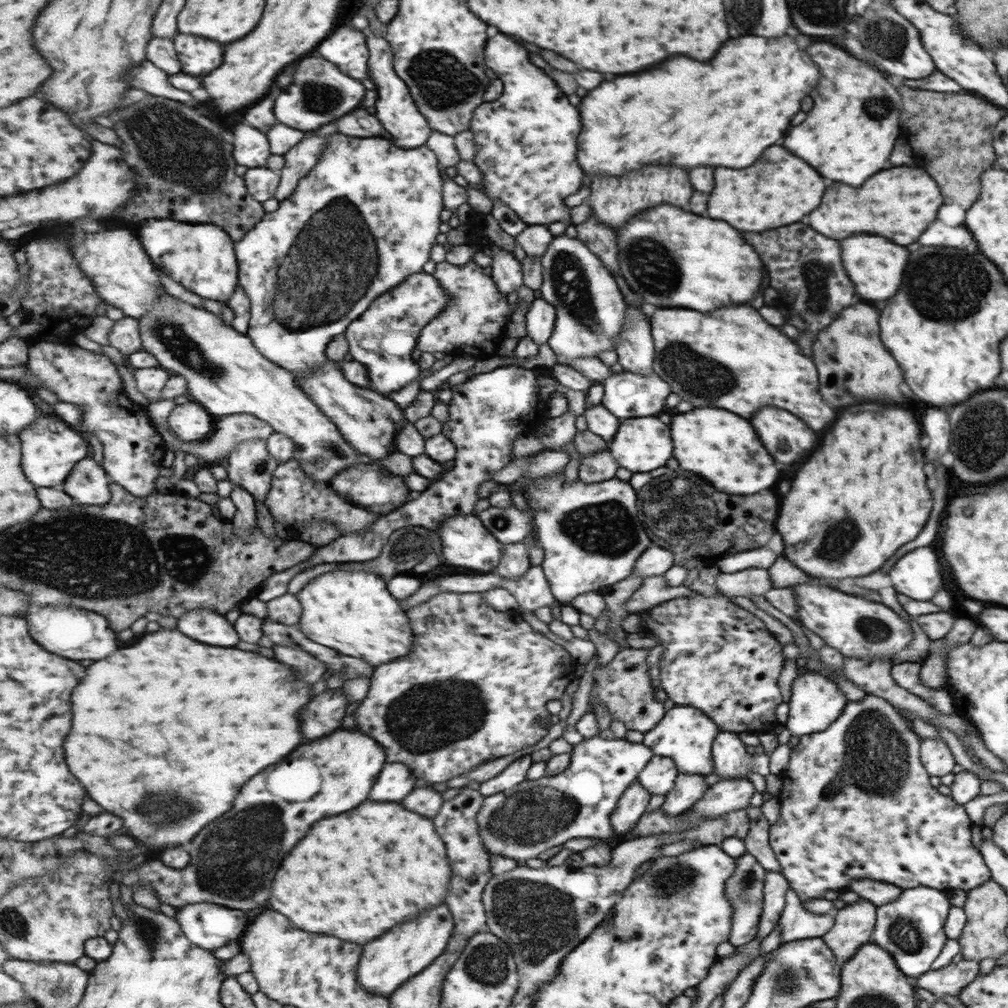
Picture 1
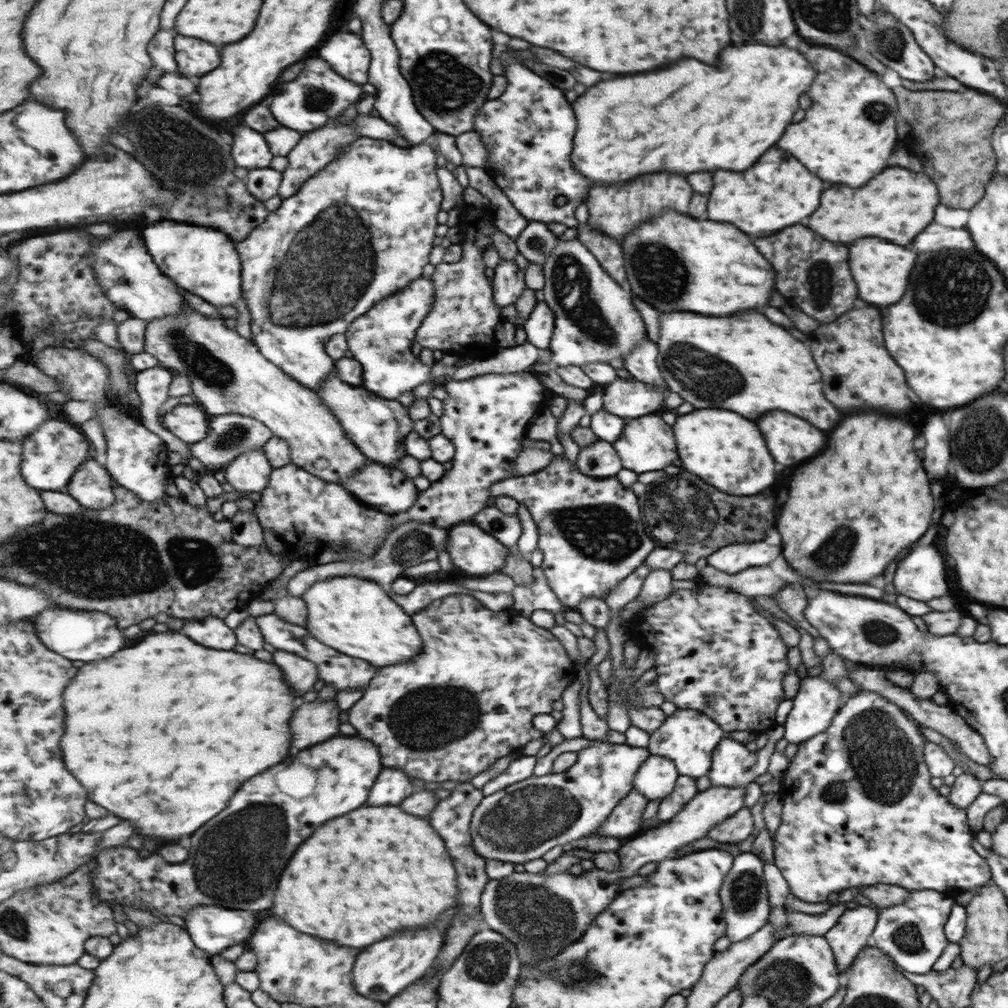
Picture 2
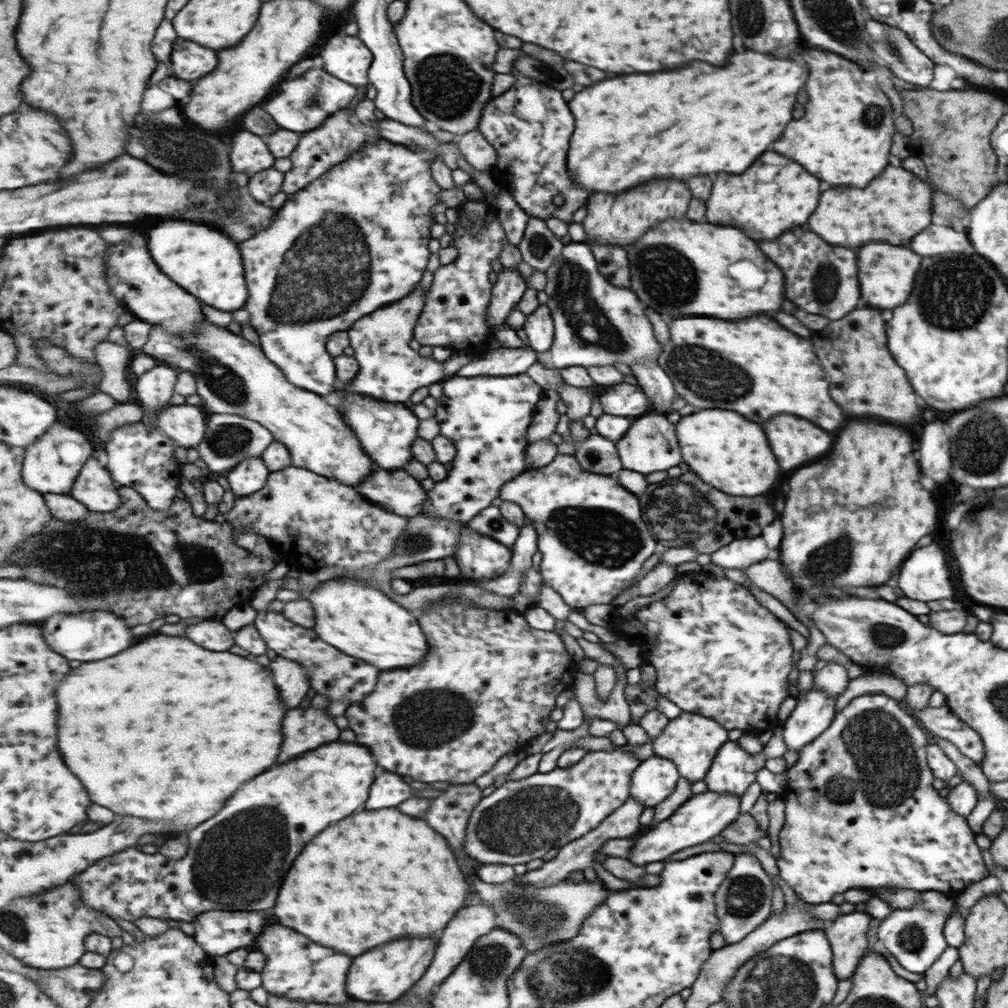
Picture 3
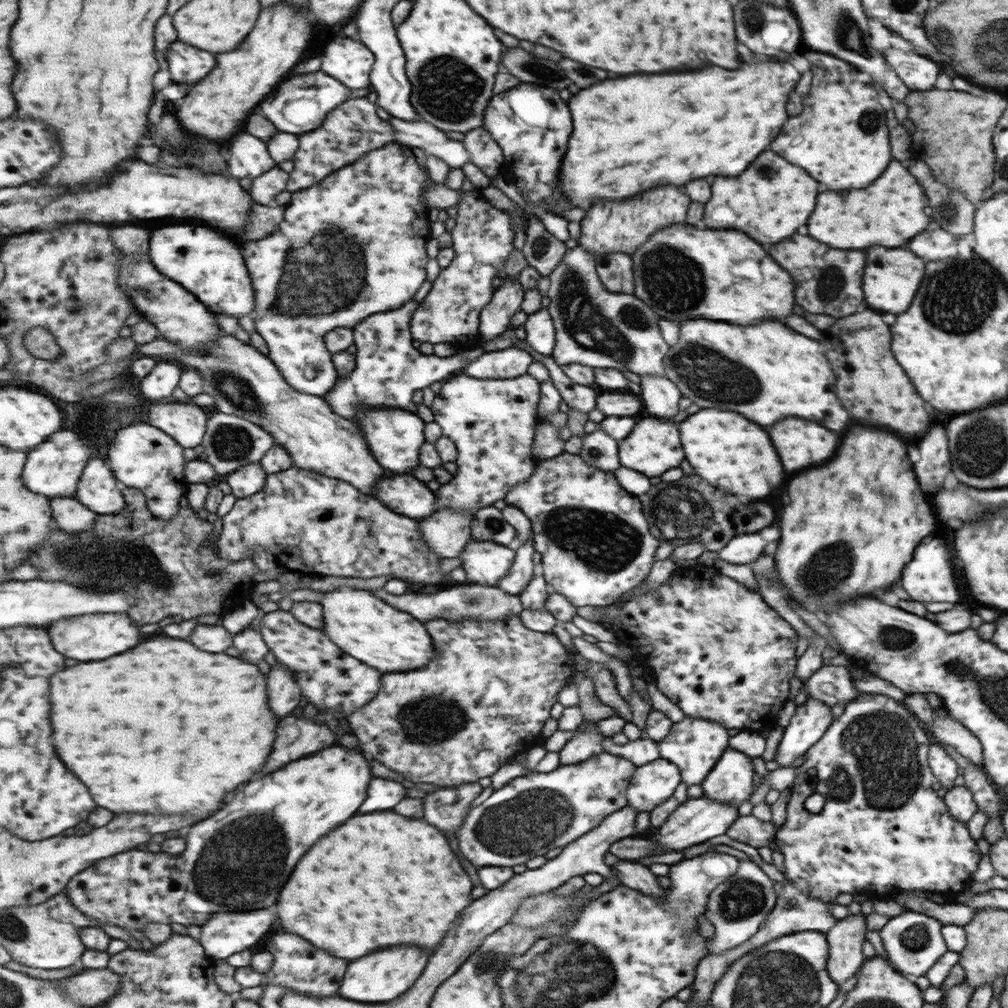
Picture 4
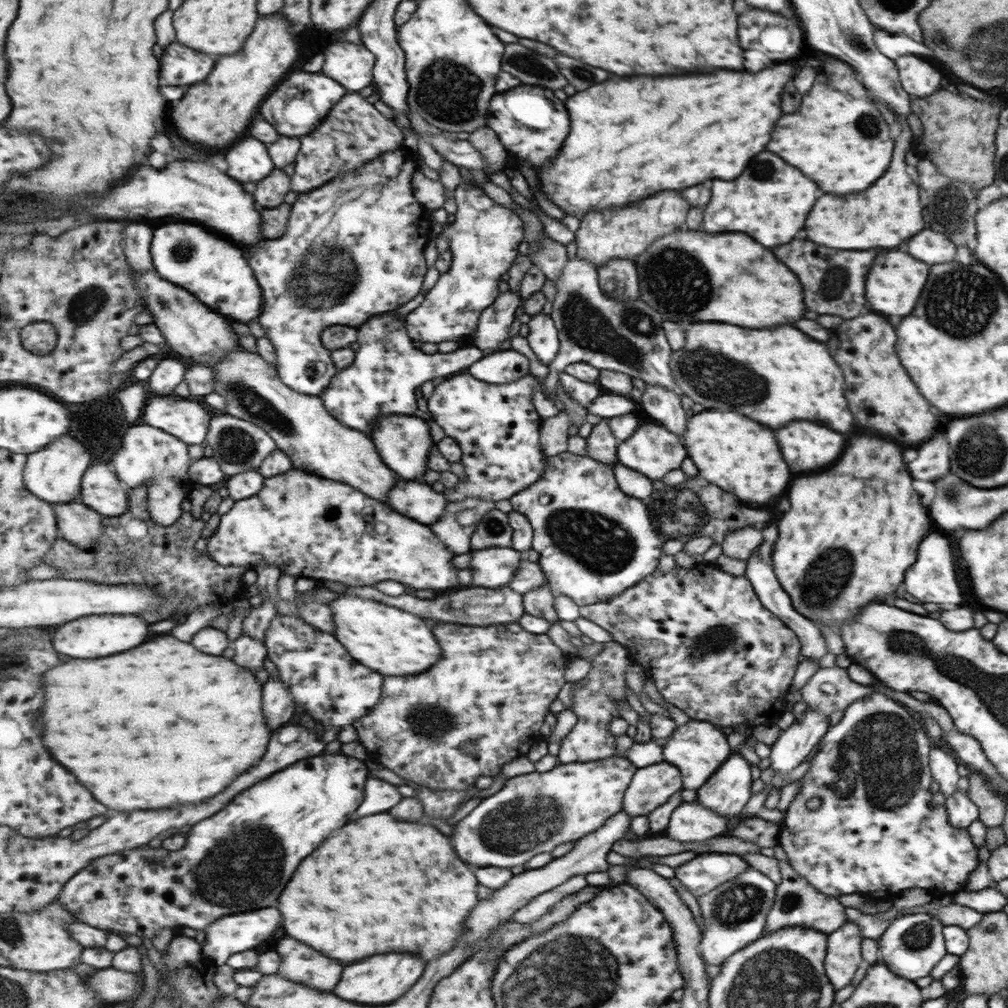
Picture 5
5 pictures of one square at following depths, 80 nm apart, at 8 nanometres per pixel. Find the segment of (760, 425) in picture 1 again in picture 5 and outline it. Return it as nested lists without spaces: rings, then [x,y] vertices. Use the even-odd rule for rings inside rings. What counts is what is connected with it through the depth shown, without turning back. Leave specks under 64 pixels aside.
[[[811,422],[783,426],[777,430],[777,438],[781,438],[781,450],[785,450],[785,458],[789,458],[793,472],[819,470],[833,464],[845,444],[843,434]]]

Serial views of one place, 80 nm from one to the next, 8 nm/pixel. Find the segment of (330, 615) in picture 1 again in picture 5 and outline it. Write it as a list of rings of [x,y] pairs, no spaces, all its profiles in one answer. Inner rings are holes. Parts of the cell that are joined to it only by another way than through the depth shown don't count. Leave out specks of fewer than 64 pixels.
[[[339,596],[331,602],[333,618],[337,624],[337,638],[345,642],[345,648],[353,658],[373,666],[373,670],[385,676],[413,676],[429,670],[443,657],[444,650],[433,636],[425,620],[403,612],[399,608],[375,602],[371,598],[357,596]]]

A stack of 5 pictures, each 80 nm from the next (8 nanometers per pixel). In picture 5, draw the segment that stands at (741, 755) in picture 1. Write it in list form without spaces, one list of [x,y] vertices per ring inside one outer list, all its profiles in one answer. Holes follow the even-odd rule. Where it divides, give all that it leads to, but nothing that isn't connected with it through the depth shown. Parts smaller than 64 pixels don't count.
[[[729,754],[705,784],[696,788],[695,802],[721,817],[739,816],[743,804],[749,798],[749,764],[741,754]]]

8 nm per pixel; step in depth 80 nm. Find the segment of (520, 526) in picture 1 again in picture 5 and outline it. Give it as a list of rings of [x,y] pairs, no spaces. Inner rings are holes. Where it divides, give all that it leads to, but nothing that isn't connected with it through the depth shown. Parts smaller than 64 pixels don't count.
[[[493,509],[483,516],[477,530],[472,536],[472,550],[483,550],[495,547],[511,547],[514,539],[514,528],[509,515]]]

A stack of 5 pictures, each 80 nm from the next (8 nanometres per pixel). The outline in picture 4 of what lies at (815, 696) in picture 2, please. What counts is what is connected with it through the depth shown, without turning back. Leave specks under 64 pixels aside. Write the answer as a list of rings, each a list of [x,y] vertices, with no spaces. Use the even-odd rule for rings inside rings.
[[[807,698],[803,704],[796,706],[774,757],[778,767],[789,767],[797,756],[805,754],[811,746],[820,742],[832,719],[830,706],[819,699]]]

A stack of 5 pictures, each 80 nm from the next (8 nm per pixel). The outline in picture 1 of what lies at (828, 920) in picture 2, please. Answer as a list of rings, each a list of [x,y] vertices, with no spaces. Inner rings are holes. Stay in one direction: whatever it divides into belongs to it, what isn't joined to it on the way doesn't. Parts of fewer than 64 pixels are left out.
[[[788,886],[784,894],[784,907],[776,922],[781,944],[821,937],[833,924],[837,909],[830,909],[825,914],[811,914],[801,906],[800,901],[795,891]]]

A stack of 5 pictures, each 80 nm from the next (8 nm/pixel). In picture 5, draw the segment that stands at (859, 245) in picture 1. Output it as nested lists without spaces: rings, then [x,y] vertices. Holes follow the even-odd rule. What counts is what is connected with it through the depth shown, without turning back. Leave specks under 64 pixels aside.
[[[875,250],[875,254],[877,262],[873,262],[873,270],[869,270],[869,306],[883,316],[907,316],[927,280],[927,266],[903,252]]]

